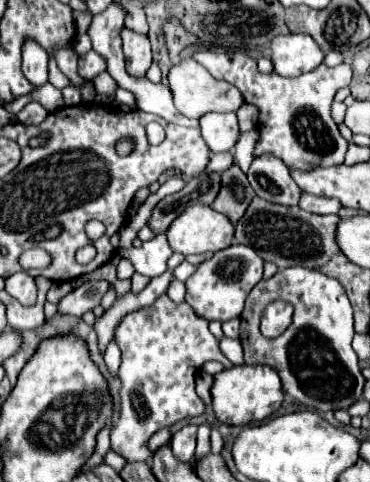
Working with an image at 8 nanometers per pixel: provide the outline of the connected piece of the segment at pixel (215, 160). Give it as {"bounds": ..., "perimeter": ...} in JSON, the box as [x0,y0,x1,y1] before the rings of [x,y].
{"bounds":[208,153,234,173],"perimeter":[[[216,153],[216,155],[212,155],[212,159],[208,163],[208,171],[222,173],[228,167],[232,167],[232,163],[234,163],[234,155],[232,153]]]}

